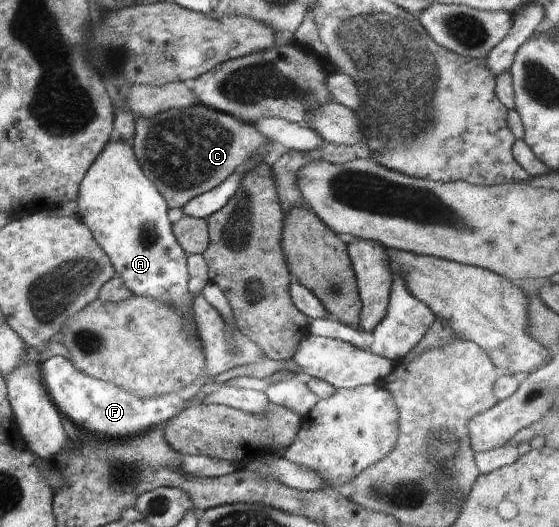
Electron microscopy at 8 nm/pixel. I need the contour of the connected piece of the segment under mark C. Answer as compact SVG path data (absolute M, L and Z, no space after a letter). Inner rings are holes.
M199 102L184 109L156 113L150 119L138 117L135 122L131 145L136 159L142 173L156 185L170 209L182 208L196 196L218 187L246 165L256 151L267 154L275 148L275 143L258 133L252 124L243 123L228 113L212 111Z

